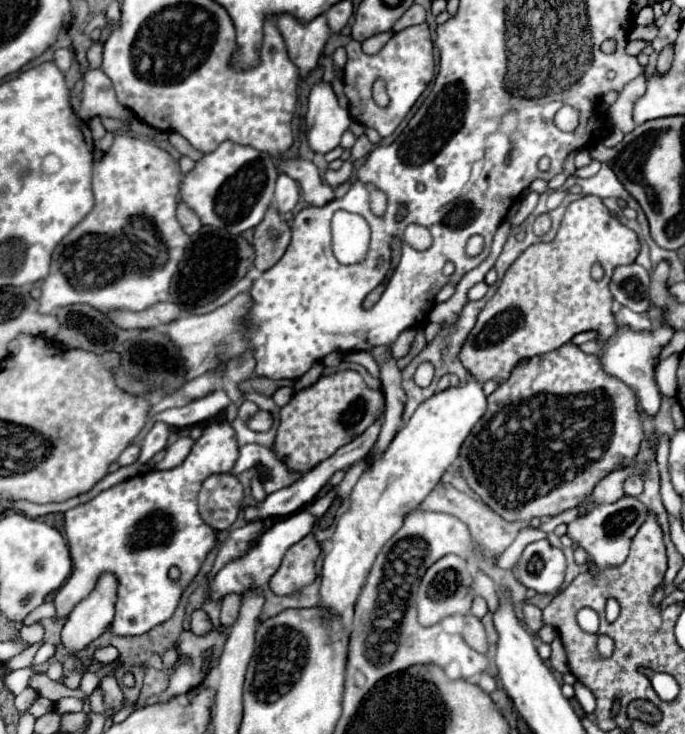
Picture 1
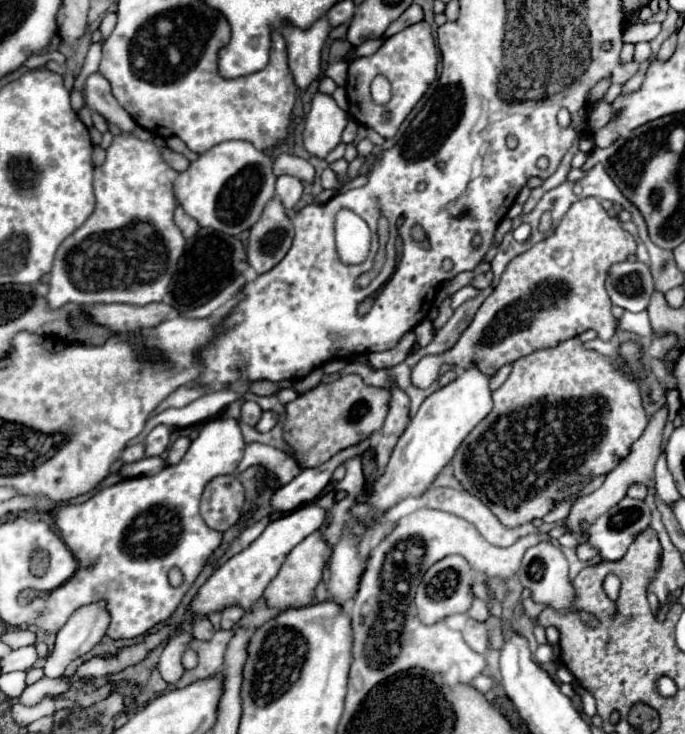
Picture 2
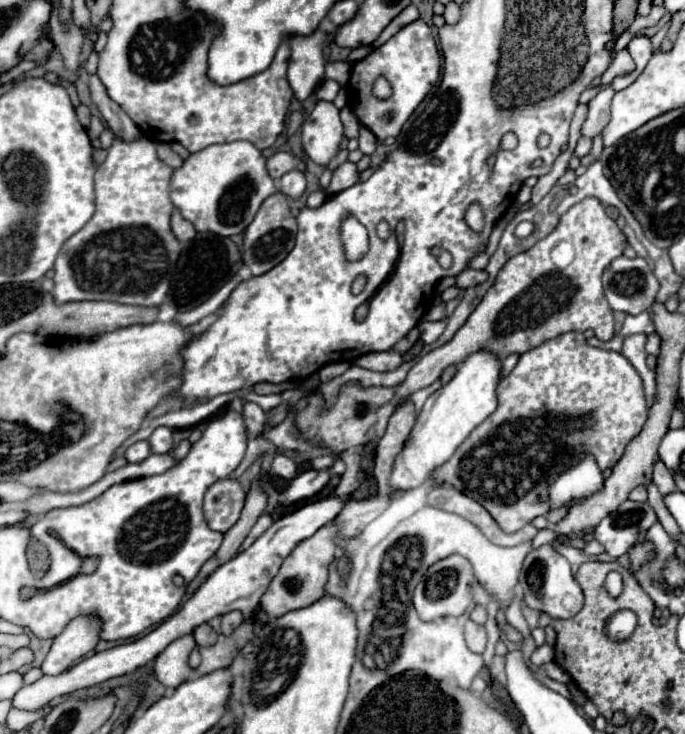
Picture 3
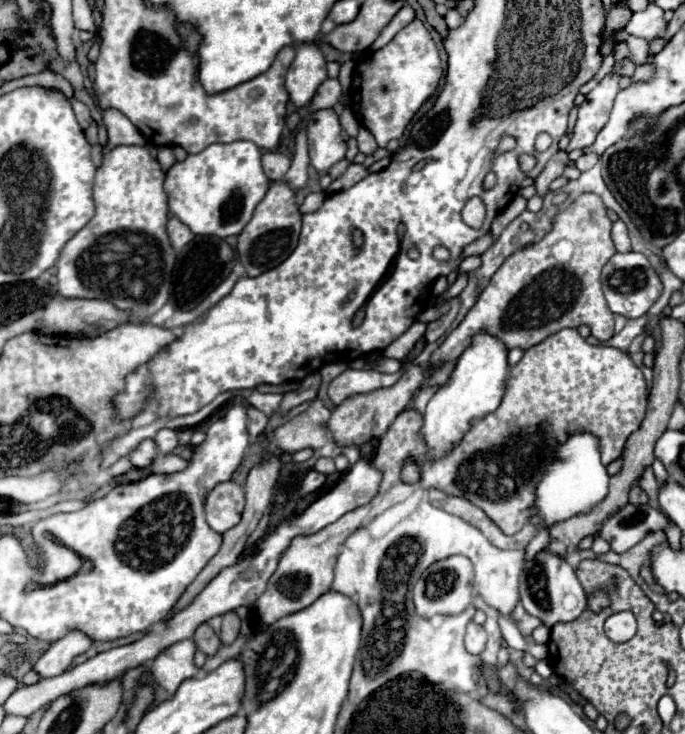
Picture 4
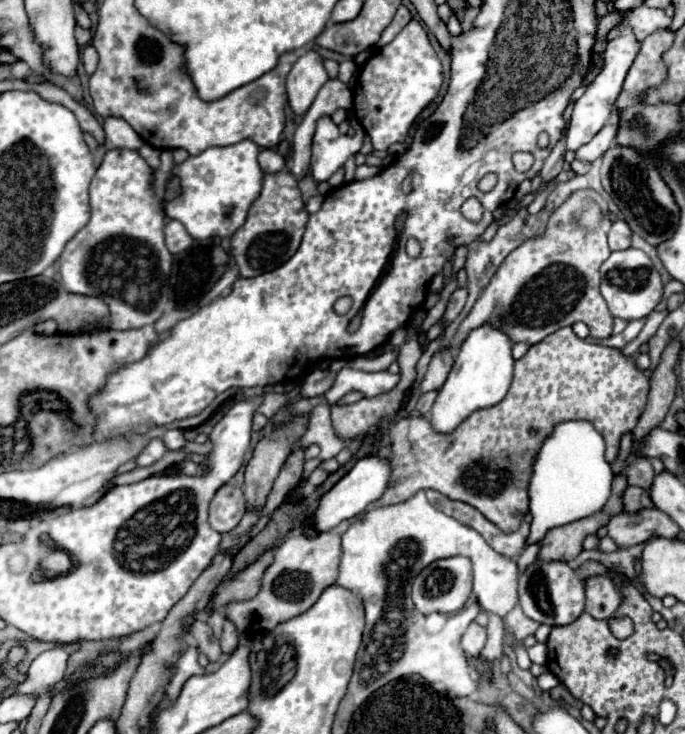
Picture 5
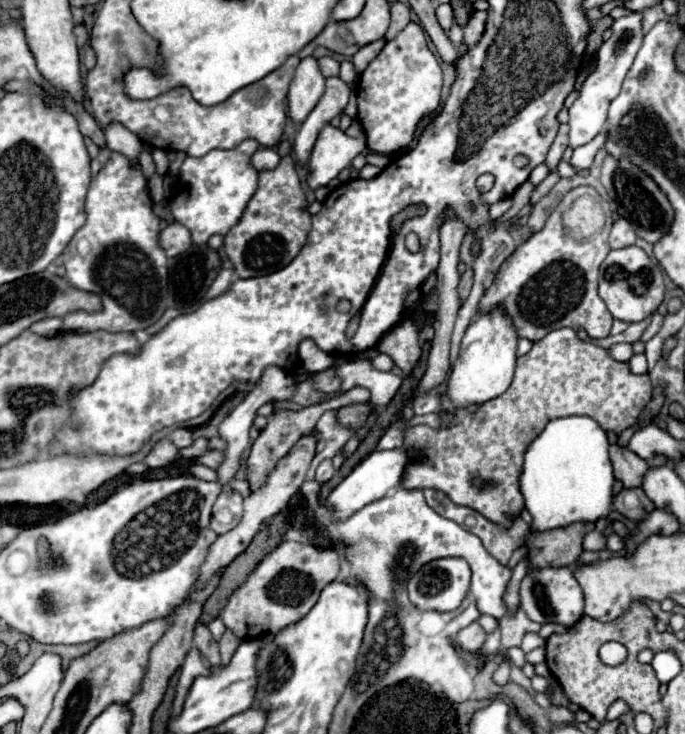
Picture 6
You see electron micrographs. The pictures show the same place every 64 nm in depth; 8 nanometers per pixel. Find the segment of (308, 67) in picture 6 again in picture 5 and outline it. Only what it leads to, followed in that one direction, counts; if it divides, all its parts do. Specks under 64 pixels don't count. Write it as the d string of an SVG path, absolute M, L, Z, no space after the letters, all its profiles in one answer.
M308 50L296 60L296 64L292 66L286 78L288 102L294 114L298 116L302 116L310 108L312 100L316 98L316 92L328 80L328 74L322 62L324 60L316 50Z

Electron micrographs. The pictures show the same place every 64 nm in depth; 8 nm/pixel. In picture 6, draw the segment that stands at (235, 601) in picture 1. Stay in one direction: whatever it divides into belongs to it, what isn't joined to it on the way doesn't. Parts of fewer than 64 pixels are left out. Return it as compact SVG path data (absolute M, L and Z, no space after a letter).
M226 628L224 636L222 636L222 640L220 640L220 654L222 654L222 664L228 664L228 660L230 660L230 658L232 658L232 654L236 652L238 644L240 644L240 640L238 640L238 638L232 634L232 630L228 630L228 628Z

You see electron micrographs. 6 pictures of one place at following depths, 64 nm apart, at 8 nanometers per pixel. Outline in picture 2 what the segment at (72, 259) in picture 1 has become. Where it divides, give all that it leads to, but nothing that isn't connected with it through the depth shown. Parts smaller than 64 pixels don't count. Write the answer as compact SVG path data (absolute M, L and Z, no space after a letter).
M114 136L106 150L106 160L94 170L94 194L96 208L90 218L72 232L56 250L52 272L48 278L46 302L50 310L62 308L64 304L132 304L146 306L160 302L168 290L172 274L178 268L178 258L184 252L184 236L174 224L174 182L178 172L170 168L160 148L154 142L144 142L136 136Z

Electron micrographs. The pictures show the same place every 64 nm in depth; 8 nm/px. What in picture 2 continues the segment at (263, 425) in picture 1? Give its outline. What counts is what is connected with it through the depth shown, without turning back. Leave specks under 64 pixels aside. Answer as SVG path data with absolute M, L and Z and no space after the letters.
M264 412L264 414L260 416L260 420L258 420L258 424L256 424L254 428L256 428L258 432L270 432L270 430L274 428L276 420L278 420L276 412Z

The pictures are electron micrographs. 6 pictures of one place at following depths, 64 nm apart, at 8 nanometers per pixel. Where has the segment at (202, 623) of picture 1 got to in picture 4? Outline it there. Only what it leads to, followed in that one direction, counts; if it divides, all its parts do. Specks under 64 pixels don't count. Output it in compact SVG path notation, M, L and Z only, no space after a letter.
M200 624L200 628L196 628L194 642L198 650L202 650L204 654L214 654L220 648L220 638L214 634L214 630L208 624Z

